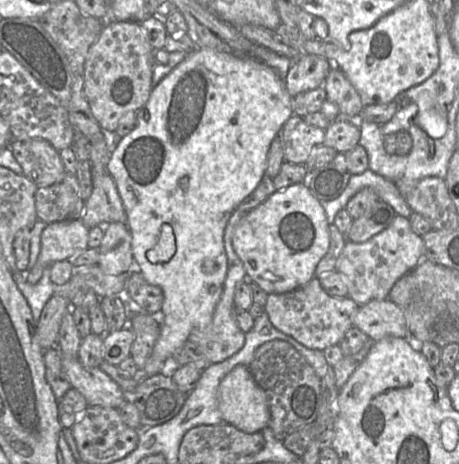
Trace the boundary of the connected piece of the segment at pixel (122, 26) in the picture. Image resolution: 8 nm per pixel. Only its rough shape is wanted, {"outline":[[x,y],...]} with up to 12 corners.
{"outline":[[107,18],[84,64],[103,132],[152,90],[155,50],[140,23]]}

